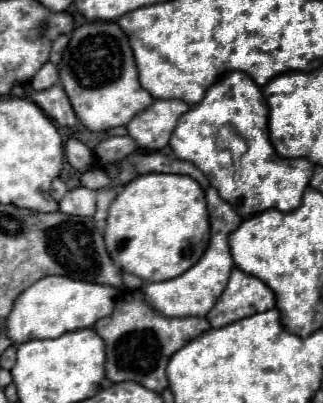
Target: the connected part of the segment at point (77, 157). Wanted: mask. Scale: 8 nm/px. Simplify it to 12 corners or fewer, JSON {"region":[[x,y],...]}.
{"region":[[71,138],[65,144],[67,162],[79,172],[89,170],[91,152]]}

